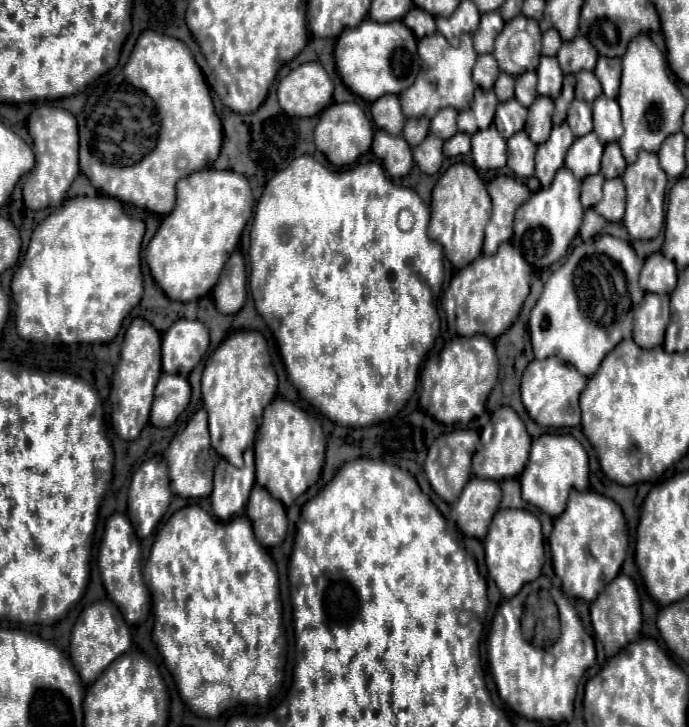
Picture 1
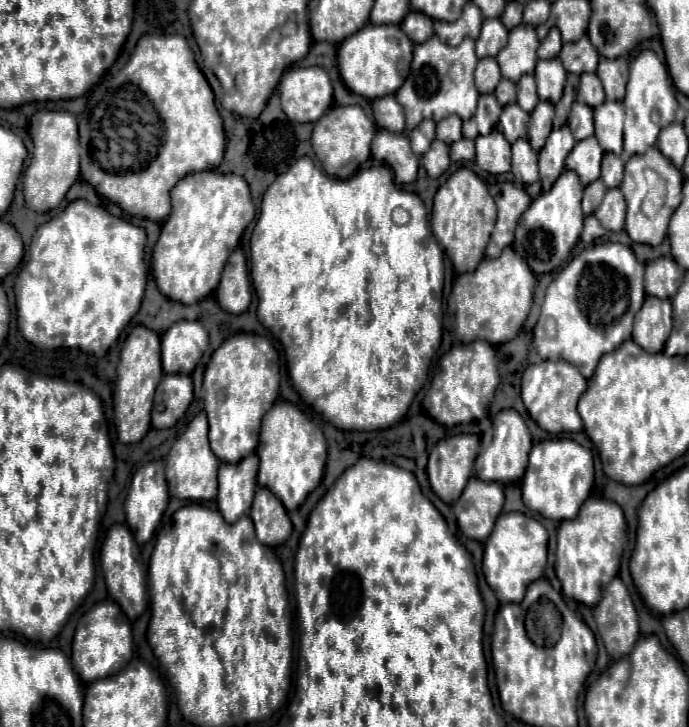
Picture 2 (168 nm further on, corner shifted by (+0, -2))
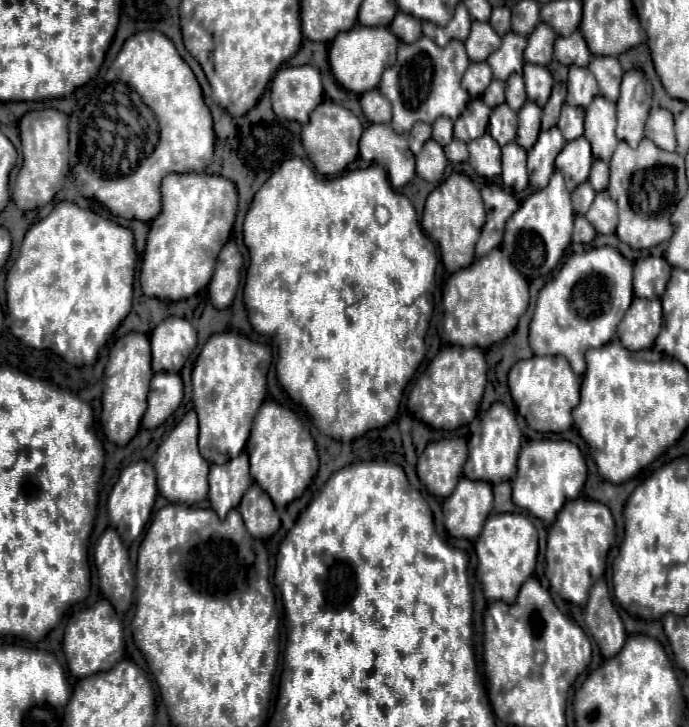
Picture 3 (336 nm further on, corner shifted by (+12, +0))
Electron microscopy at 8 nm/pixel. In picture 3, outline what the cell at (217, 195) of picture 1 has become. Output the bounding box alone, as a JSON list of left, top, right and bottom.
[140,174,236,300]

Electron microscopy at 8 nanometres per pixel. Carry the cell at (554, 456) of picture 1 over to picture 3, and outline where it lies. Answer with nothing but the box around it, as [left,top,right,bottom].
[512,440,586,524]

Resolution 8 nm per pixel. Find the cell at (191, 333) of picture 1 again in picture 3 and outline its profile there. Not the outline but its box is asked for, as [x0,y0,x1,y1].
[150,316,196,372]

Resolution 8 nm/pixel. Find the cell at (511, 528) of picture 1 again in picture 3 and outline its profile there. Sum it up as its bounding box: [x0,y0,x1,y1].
[476,514,538,604]

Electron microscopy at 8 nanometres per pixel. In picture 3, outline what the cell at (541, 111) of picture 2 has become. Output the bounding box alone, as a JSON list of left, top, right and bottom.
[516,102,542,150]

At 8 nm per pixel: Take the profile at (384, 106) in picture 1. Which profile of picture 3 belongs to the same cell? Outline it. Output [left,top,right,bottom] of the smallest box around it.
[360,90,392,124]

